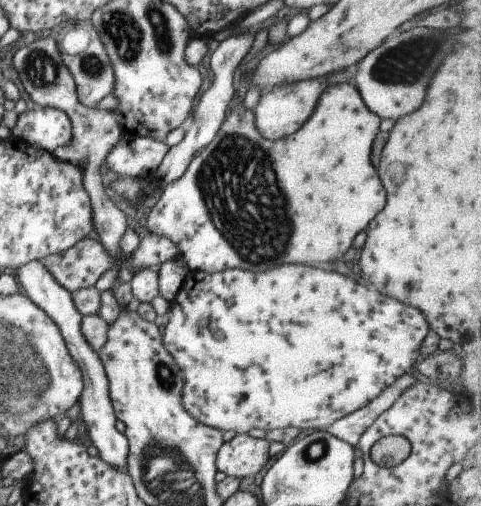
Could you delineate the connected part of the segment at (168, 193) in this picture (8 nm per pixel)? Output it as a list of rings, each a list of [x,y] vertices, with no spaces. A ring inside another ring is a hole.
[[[349,83],[329,85],[329,89],[321,96],[315,111],[310,119],[304,123],[304,127],[300,127],[294,135],[288,135],[286,139],[280,139],[280,141],[264,139],[255,127],[253,111],[241,102],[240,105],[229,109],[228,116],[225,117],[225,121],[214,140],[192,159],[186,172],[179,179],[162,187],[160,199],[156,201],[156,204],[150,206],[146,228],[150,234],[159,234],[169,238],[179,250],[180,258],[189,266],[190,271],[200,271],[206,274],[224,271],[224,269],[244,269],[244,271],[256,273],[256,271],[268,271],[270,267],[278,267],[282,263],[322,265],[322,263],[338,261],[352,247],[354,237],[362,229],[366,229],[366,225],[380,213],[380,209],[386,203],[386,191],[384,191],[384,187],[378,179],[378,173],[370,161],[372,143],[380,131],[378,127],[380,127],[380,117],[370,111],[364,104],[360,93]]]

